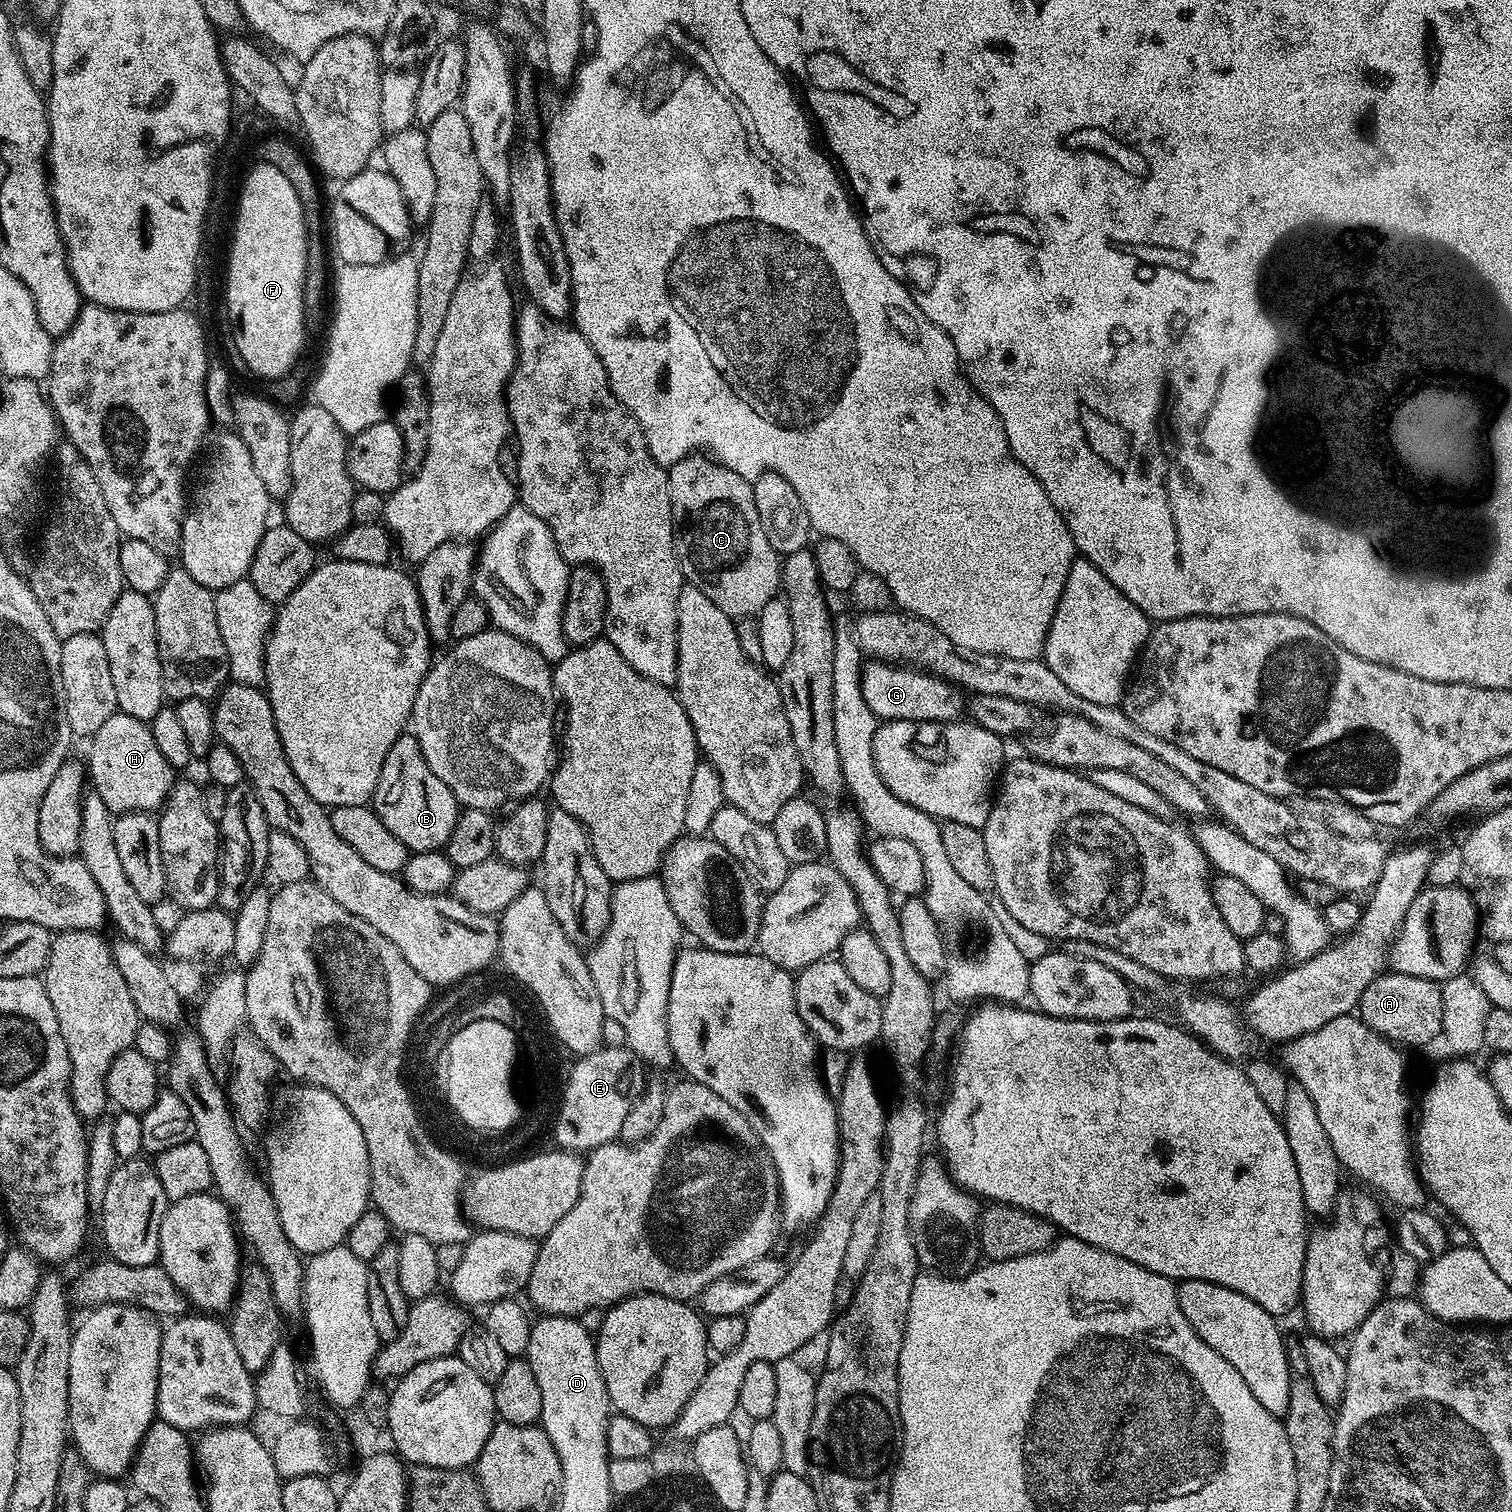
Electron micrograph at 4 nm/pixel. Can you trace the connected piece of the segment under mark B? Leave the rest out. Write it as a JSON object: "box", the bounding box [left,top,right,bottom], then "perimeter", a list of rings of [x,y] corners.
{"box":[370,734,462,853],"perimeter":[[[411,734],[399,736],[394,746],[390,746],[390,754],[386,754],[386,762],[382,762],[382,774],[370,804],[378,818],[382,818],[382,826],[386,826],[398,842],[405,844],[409,853],[443,849],[462,811],[450,786],[426,766],[426,758],[416,737]]]}

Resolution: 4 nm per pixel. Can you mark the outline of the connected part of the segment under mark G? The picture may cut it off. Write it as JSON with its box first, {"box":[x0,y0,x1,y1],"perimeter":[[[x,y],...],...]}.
{"box":[860,659,966,722],"perimeter":[[[869,659],[867,663],[868,665],[863,665],[860,668],[862,698],[866,698],[866,706],[870,706],[870,710],[876,716],[877,721],[913,720],[914,722],[922,722],[923,720],[942,720],[956,722],[961,719],[966,708],[966,700],[965,697],[960,697],[962,692],[957,685],[949,684],[942,677],[933,676],[932,673],[919,668],[910,668],[899,664],[885,664],[883,660],[874,659]]]}

